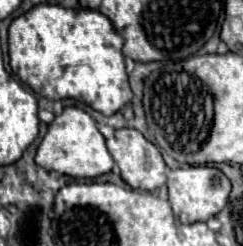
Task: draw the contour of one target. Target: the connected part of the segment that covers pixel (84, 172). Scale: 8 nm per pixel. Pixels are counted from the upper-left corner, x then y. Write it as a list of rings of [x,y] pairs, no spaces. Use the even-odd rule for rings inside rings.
[[[69,106],[65,108],[51,124],[43,138],[43,142],[37,148],[35,162],[45,168],[47,172],[59,172],[73,178],[97,178],[101,174],[111,172],[113,158],[105,146],[103,134],[97,130],[95,120],[81,108]]]

